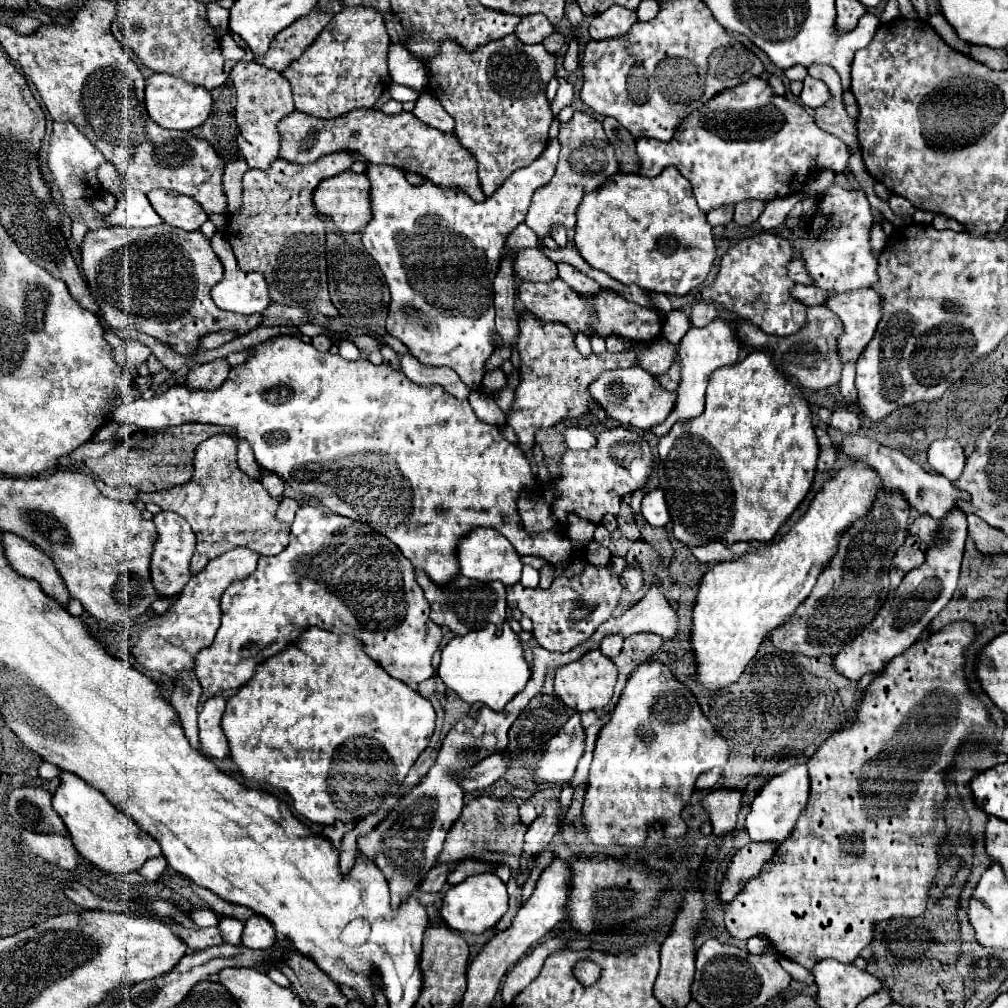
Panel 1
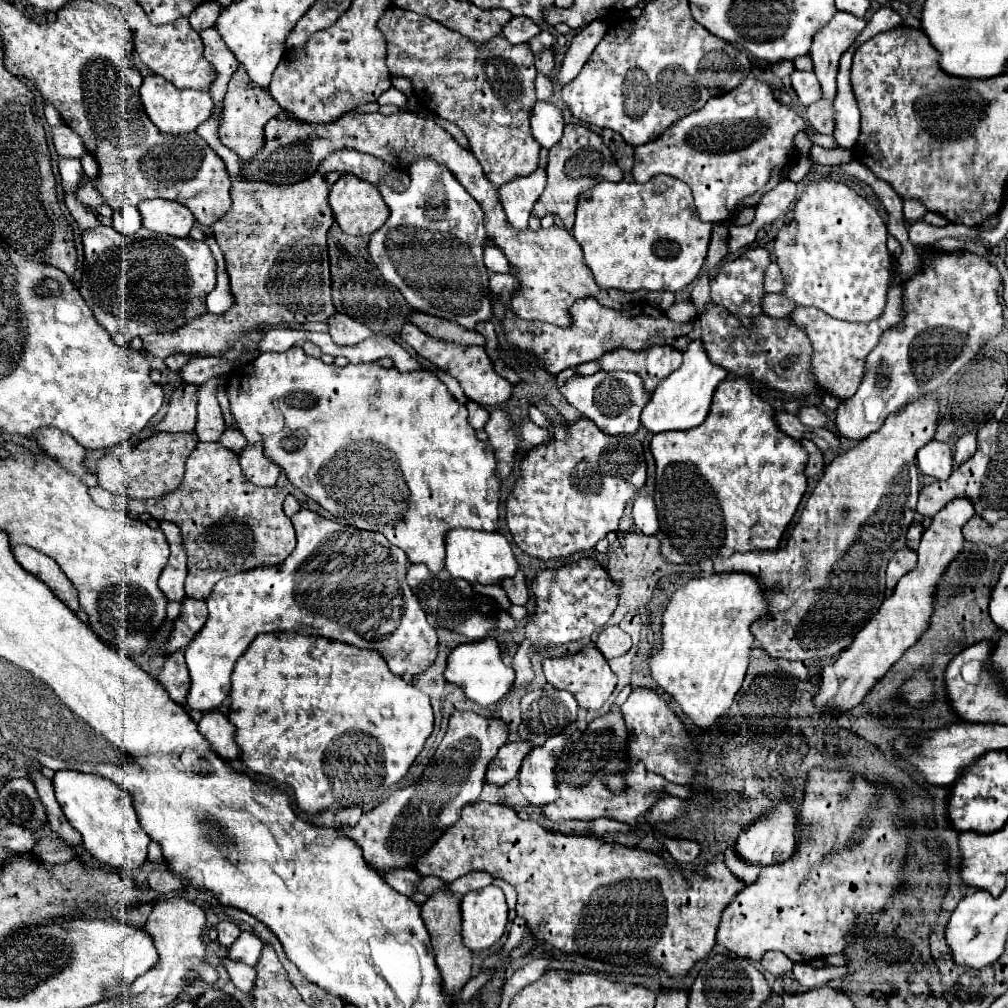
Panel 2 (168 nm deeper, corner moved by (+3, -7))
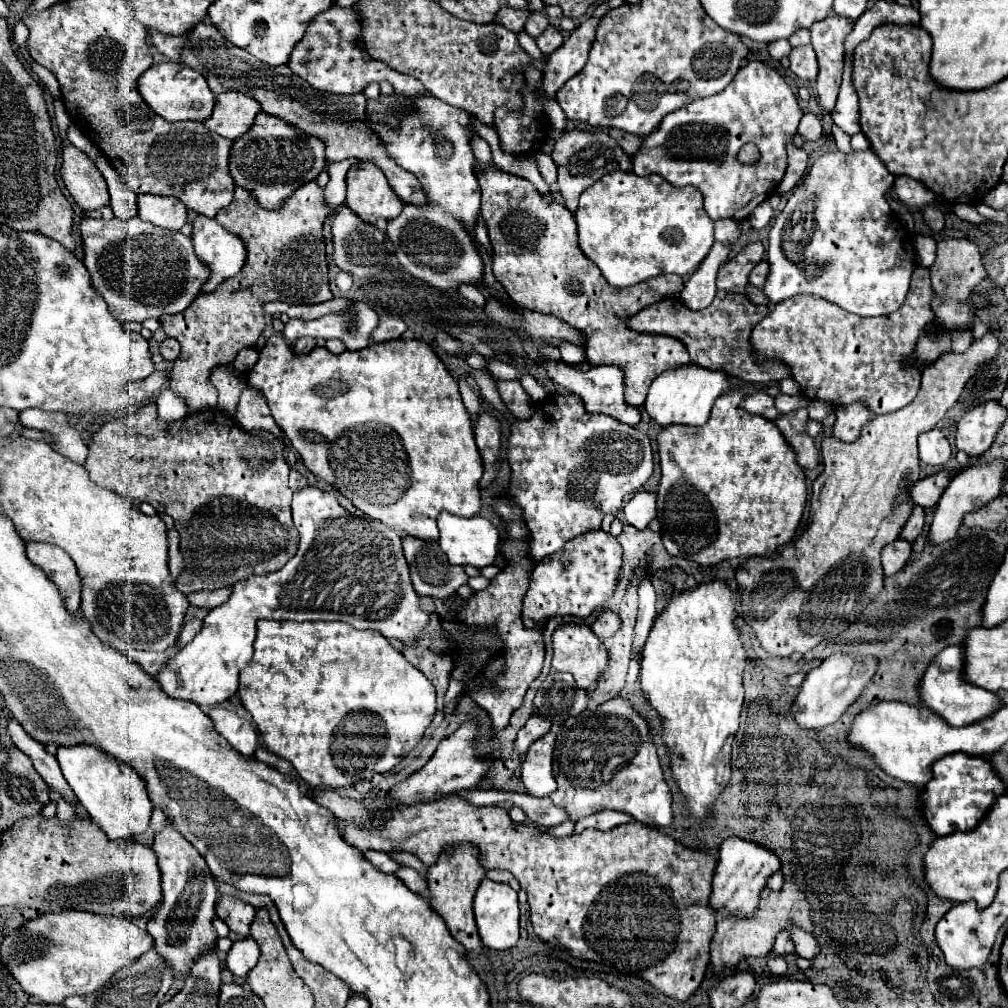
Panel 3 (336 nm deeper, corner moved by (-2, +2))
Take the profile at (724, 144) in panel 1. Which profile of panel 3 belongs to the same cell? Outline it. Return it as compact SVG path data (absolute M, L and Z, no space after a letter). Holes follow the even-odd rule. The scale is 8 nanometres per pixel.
M752 61L738 71L734 81L722 93L692 101L686 107L666 115L660 127L644 139L642 149L632 157L634 173L636 175L660 173L666 181L670 181L676 187L694 185L704 195L704 209L714 221L716 219L744 221L762 201L774 195L778 181L784 177L786 145L788 141L794 139L800 117L802 109L798 107L796 95L790 91L780 73L766 67L762 61ZM746 143L754 143L760 151L760 159L754 165L742 165L736 161L738 149Z

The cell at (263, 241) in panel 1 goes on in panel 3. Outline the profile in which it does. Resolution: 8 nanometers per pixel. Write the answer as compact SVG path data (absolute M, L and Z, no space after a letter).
M308 181L276 211L264 209L248 189L238 185L234 201L216 215L216 221L224 229L244 241L248 257L242 271L226 279L214 293L202 293L186 311L166 315L160 321L166 337L174 337L182 345L169 384L170 389L186 401L188 413L216 409L218 391L208 383L210 373L222 363L232 363L238 351L256 343L256 335L264 331L266 303L286 301L290 305L314 305L334 299L328 287L326 241L322 233L324 221L332 211L322 187L316 181Z

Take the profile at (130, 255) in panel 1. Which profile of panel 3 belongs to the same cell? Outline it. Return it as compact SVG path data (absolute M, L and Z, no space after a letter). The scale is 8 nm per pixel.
M86 217L80 223L84 241L84 265L92 277L92 285L106 301L110 313L118 321L146 321L162 315L182 313L202 291L202 283L210 273L194 253L192 237L180 231L162 229L140 217L110 221Z

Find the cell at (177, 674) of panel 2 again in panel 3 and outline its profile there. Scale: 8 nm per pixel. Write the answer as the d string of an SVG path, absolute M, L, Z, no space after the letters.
M190 621L190 623L186 623L186 625L182 627L182 631L180 631L180 635L178 635L176 647L182 649L182 647L184 647L200 629L202 629L202 621Z

